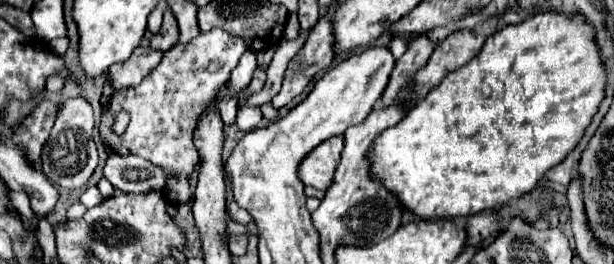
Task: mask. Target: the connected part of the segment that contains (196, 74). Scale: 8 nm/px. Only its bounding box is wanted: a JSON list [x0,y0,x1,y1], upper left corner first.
[99,29,245,205]

